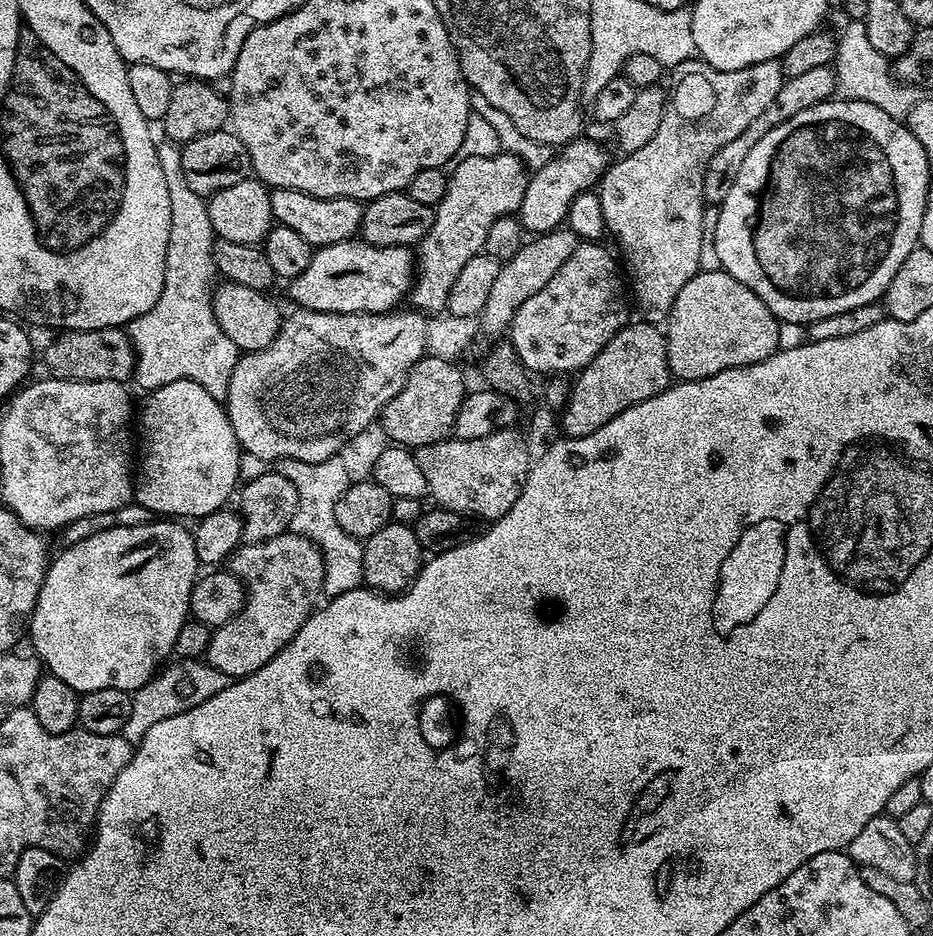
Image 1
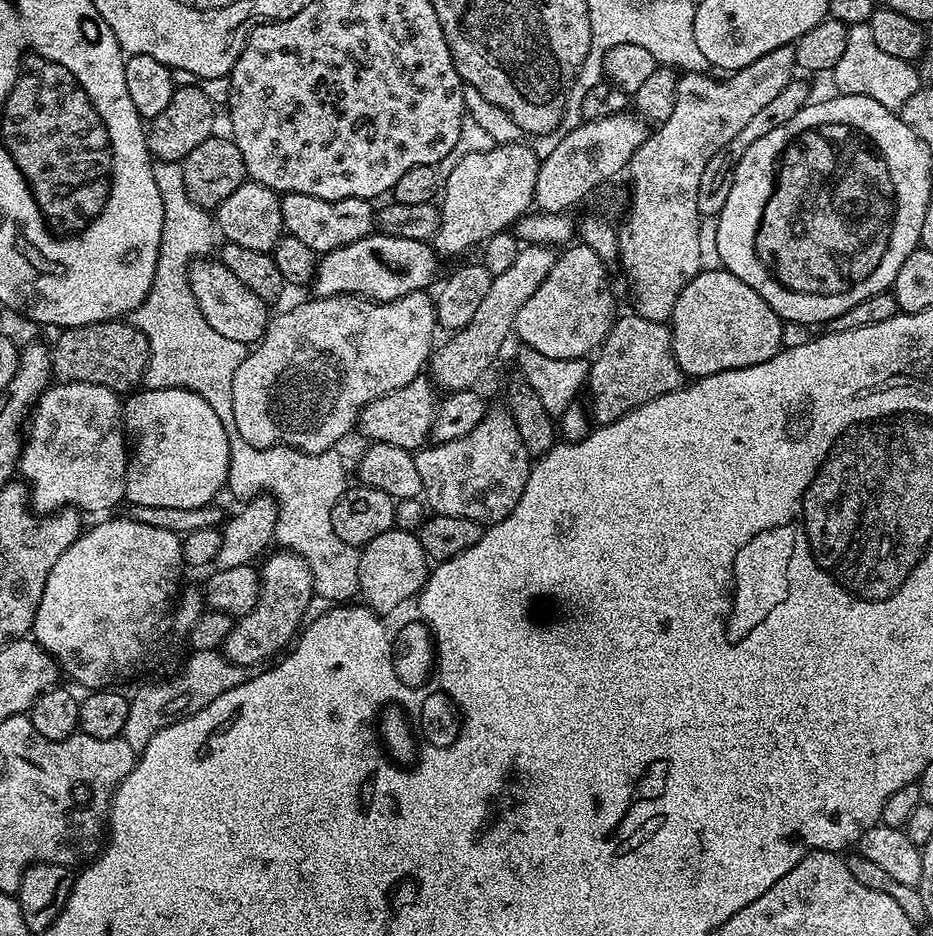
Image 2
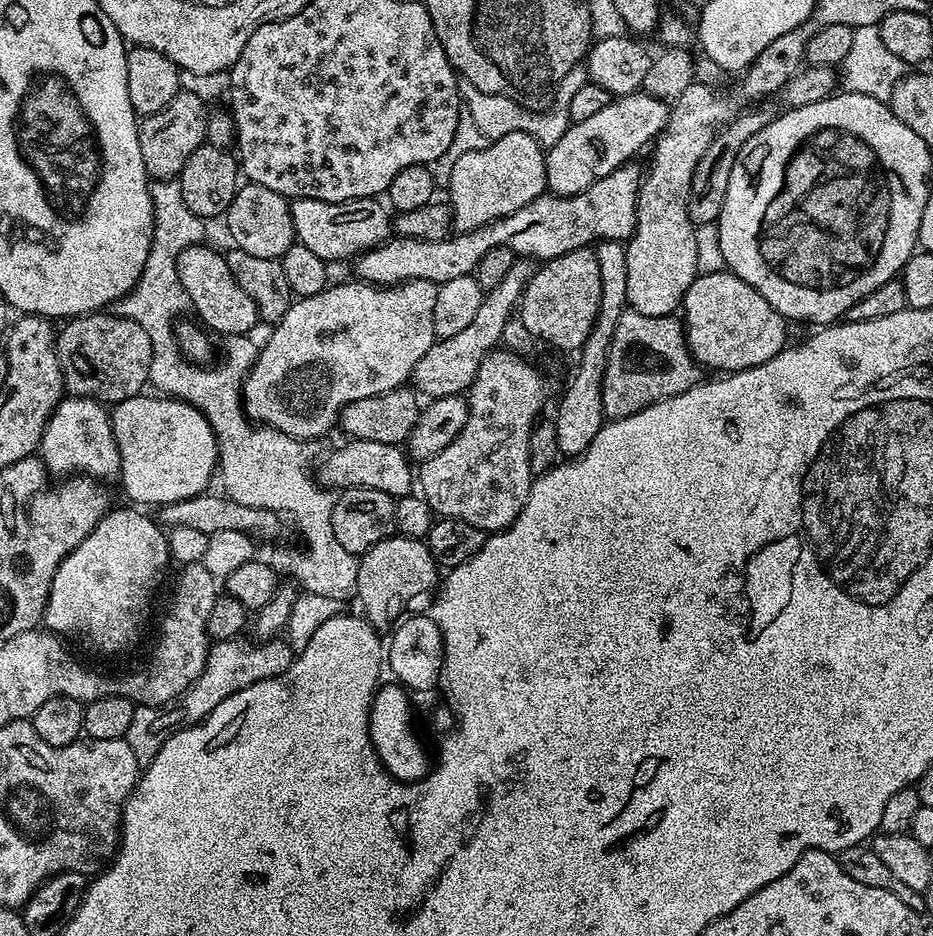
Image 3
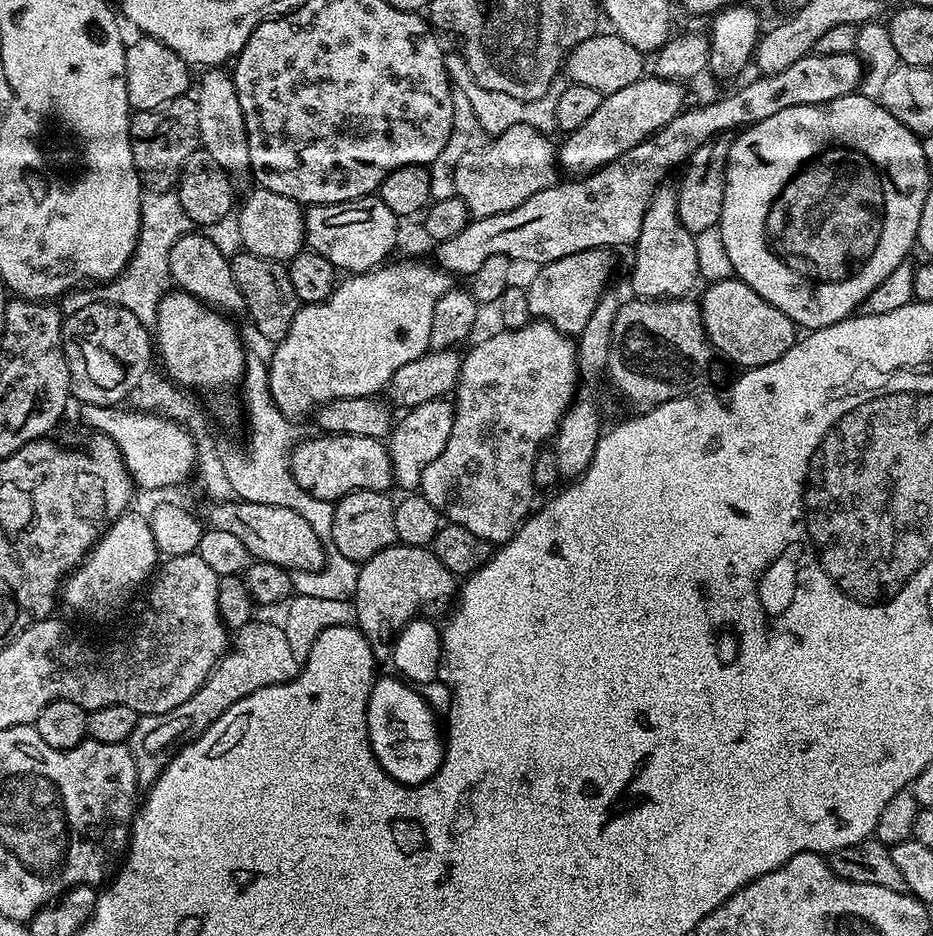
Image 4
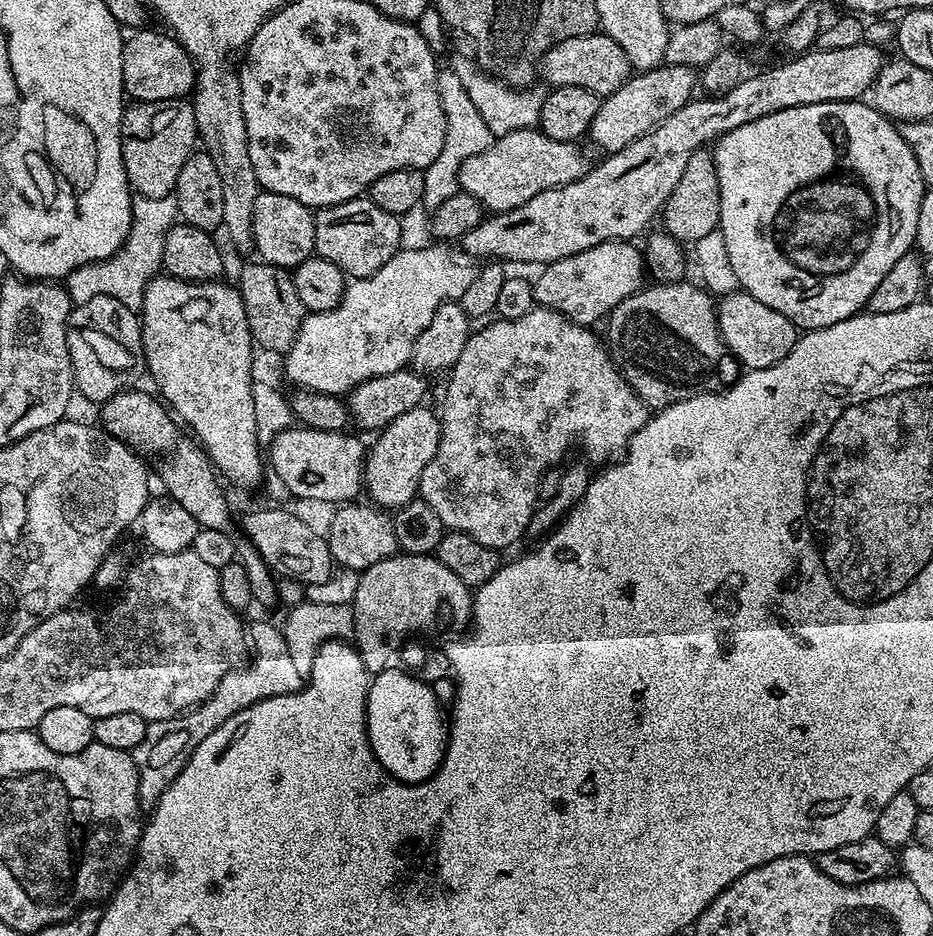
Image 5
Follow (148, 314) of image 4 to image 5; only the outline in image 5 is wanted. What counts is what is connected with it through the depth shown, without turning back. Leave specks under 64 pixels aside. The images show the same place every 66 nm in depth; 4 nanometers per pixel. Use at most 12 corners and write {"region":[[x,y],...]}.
{"region":[[175,195],[136,196],[110,258],[73,268],[68,297],[109,295],[140,309],[161,271]]}

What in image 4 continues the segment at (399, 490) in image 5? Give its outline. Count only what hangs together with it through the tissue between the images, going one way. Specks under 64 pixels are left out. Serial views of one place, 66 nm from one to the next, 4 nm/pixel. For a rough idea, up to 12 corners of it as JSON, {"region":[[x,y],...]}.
{"region":[[453,401],[422,402],[395,421],[386,445],[395,487],[419,489],[446,450]]}

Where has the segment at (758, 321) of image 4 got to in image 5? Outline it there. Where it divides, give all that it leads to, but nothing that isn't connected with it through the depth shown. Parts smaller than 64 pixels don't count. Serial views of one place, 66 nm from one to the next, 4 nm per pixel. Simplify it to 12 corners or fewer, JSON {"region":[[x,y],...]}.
{"region":[[743,290],[719,297],[725,349],[748,370],[790,354],[798,329]]}

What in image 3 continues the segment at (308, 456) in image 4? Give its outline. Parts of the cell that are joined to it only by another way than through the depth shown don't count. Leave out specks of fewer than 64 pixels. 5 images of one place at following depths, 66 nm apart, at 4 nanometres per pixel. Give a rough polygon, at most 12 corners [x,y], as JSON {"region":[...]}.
{"region":[[350,440],[316,477],[330,490],[399,498],[414,472],[399,445]]}

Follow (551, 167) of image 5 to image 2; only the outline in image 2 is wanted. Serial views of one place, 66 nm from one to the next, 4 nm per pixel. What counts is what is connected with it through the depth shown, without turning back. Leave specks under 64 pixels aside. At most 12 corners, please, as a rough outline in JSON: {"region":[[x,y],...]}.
{"region":[[497,143],[443,177],[434,247],[460,256],[533,207],[541,159]]}

